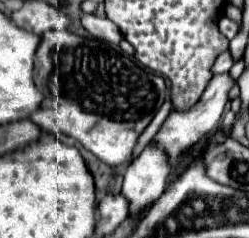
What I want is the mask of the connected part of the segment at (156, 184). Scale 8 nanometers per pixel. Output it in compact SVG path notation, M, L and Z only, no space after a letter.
M147 145L143 153L129 165L123 179L123 197L129 201L129 215L135 217L137 211L155 203L165 189L165 181L171 167L167 155L155 145Z

